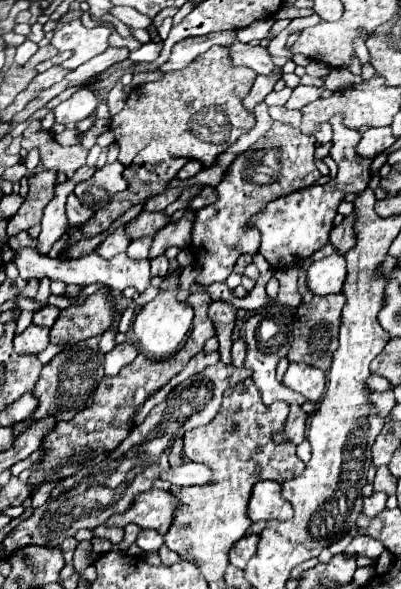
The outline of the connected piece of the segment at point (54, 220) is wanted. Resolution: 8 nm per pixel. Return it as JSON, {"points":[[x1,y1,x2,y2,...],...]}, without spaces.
{"points":[[82,166,80,170,76,170,76,174,66,180,64,184,56,186,56,194,50,200,50,204,44,208,44,218,42,218,42,232,38,236,38,252,40,254,48,254,52,244,64,234,64,230,68,228,68,218,64,214,64,204,68,194,74,190,76,184,90,180,90,176,96,172,94,166]]}

